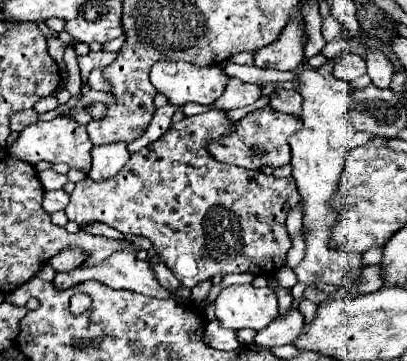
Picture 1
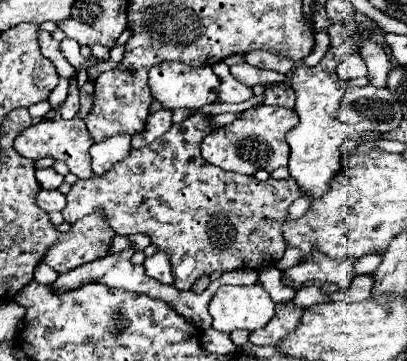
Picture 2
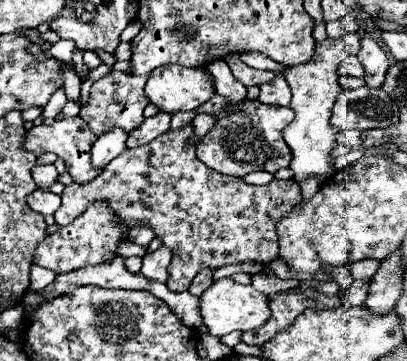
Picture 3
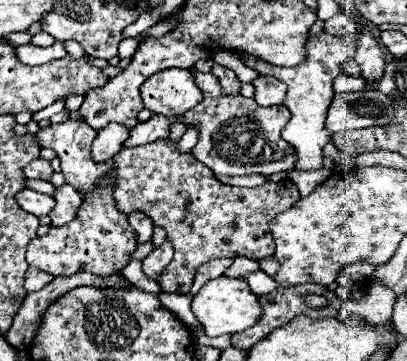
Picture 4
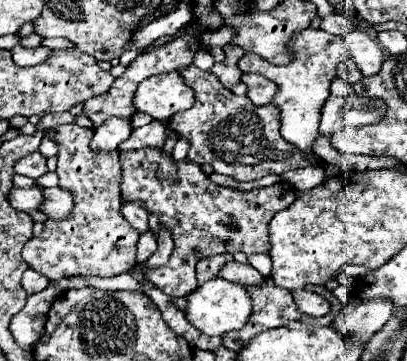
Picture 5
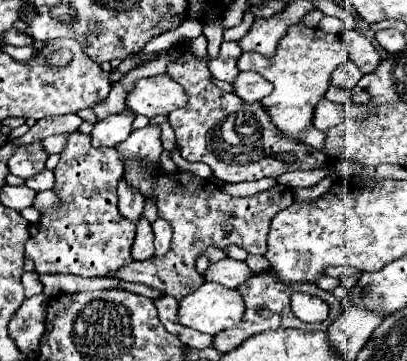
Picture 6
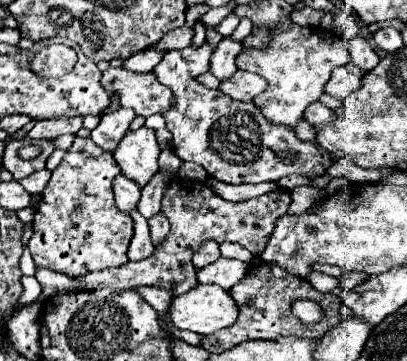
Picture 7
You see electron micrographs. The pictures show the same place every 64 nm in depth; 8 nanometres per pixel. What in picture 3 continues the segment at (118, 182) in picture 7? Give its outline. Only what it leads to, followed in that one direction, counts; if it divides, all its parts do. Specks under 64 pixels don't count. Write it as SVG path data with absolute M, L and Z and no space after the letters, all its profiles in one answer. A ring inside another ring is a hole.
M134 226L128 232L128 240L134 242L134 244L138 244L138 246L144 246L146 248L154 240L154 232L150 228L144 228L144 226L140 226L140 228Z

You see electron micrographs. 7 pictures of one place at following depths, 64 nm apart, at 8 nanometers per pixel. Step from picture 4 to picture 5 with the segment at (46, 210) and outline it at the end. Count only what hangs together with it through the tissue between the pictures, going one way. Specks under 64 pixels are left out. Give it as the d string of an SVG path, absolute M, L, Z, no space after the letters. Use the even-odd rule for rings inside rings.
M14 188L8 196L10 204L22 212L40 212L44 204L44 194L38 188Z

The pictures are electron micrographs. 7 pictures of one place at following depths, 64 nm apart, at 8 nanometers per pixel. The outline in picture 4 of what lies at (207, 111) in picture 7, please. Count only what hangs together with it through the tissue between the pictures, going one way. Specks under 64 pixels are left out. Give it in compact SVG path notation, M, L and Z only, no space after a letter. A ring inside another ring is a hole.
M220 64L212 66L212 74L218 78L220 84L216 84L216 78L212 74L204 74L198 70L196 72L196 84L204 88L204 100L192 108L192 112L186 112L182 116L182 122L188 126L198 126L200 128L200 140L192 148L192 154L196 160L206 164L214 174L218 176L242 176L242 174L274 174L274 172L286 172L294 168L296 152L292 146L286 144L286 140L280 136L280 130L284 124L288 124L290 110L286 106L260 106L256 104L254 98L244 98L240 94L240 80L236 74ZM216 90L224 90L224 94L230 94L224 100L224 110L228 110L228 120L216 122Z

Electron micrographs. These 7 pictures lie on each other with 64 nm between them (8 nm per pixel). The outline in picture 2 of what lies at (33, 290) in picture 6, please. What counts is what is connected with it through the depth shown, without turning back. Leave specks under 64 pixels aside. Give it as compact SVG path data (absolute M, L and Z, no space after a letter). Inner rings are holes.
M44 262L36 266L36 272L34 272L34 280L36 280L36 282L40 282L40 284L48 284L48 286L52 286L56 278L58 278L58 272L54 272L54 268L50 268L50 266L46 266Z

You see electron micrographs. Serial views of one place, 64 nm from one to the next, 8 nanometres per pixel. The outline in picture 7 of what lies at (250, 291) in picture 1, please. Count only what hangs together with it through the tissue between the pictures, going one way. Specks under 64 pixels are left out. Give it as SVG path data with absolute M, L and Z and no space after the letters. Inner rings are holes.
M198 284L172 302L172 322L176 328L198 334L212 334L238 320L238 304L216 284Z

